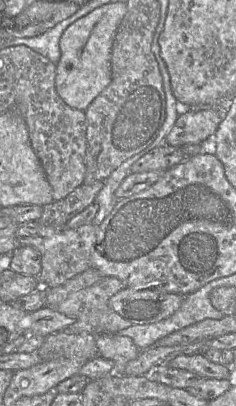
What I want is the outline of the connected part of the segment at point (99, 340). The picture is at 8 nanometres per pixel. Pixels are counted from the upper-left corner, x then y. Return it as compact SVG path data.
M119 334L95 335L95 342L99 356L114 364L111 376L126 376L127 364L135 360L140 352L131 338Z

